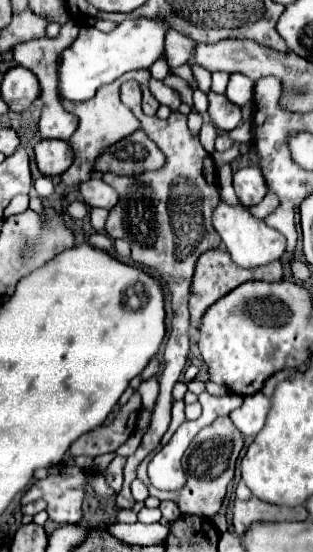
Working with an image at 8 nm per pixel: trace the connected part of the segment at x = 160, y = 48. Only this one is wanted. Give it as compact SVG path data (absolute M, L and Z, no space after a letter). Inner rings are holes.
M130 18L112 32L100 32L94 26L80 28L78 38L58 58L58 94L62 100L82 102L94 98L102 84L110 84L130 70L150 68L164 52L166 24L160 18Z

